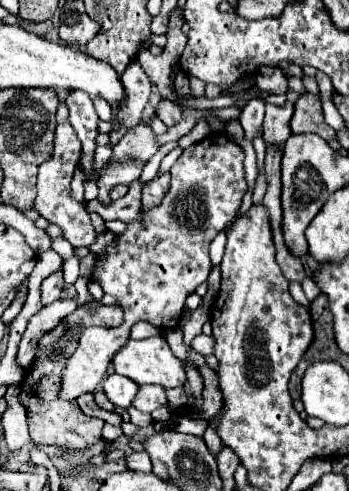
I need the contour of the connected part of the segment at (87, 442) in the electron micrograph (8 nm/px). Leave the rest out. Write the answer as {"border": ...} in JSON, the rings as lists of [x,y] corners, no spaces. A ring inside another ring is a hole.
{"border":[[[74,314],[68,316],[60,326],[56,326],[52,332],[48,332],[40,340],[38,356],[36,356],[32,368],[28,370],[28,374],[24,376],[20,400],[22,400],[22,406],[26,408],[28,426],[30,426],[30,434],[32,434],[34,444],[42,444],[42,446],[58,444],[66,450],[84,450],[84,448],[92,446],[94,442],[98,442],[102,438],[104,420],[86,416],[76,402],[68,402],[68,400],[62,400],[58,396],[58,392],[60,392],[60,374],[62,374],[62,358],[68,358],[68,354],[72,354],[74,342],[78,340],[78,336],[74,336],[68,342],[68,346],[62,350],[60,358],[52,358],[52,346],[56,344],[58,338],[62,338],[62,334],[66,334],[72,328],[82,328],[82,326],[74,324]]]}

